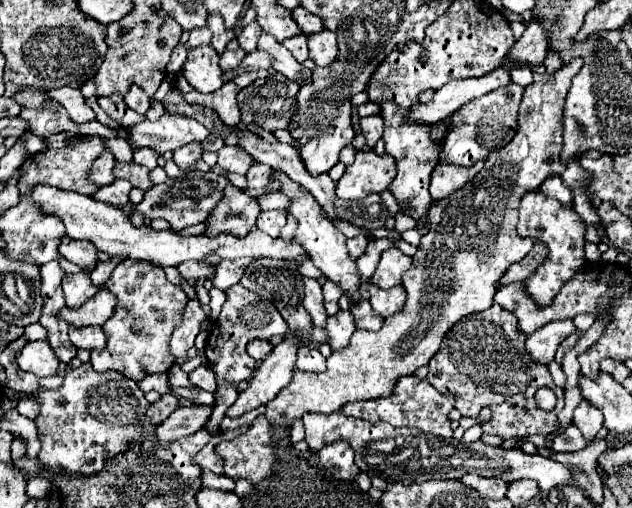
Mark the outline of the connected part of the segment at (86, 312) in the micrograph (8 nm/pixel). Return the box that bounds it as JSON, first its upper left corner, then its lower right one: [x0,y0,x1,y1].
[58,288,116,328]

